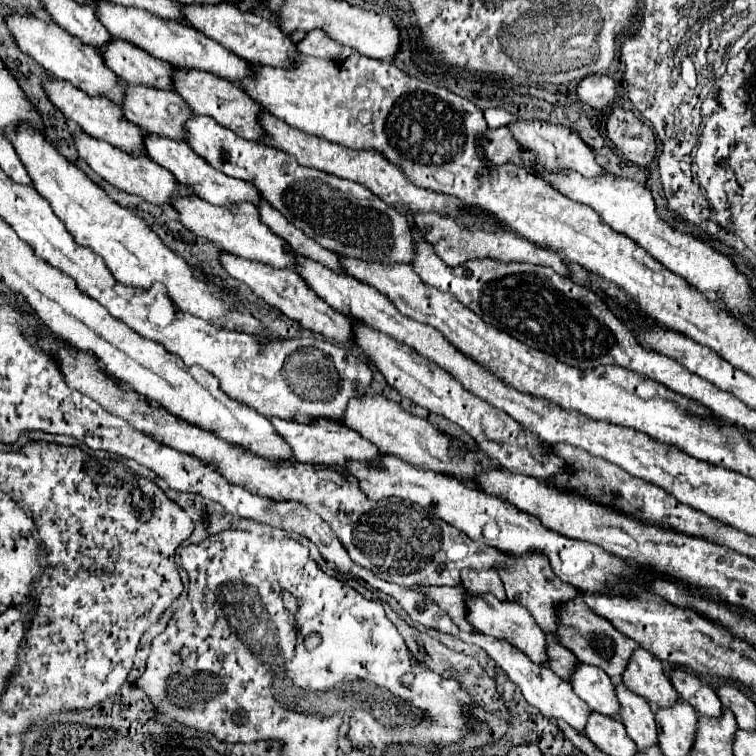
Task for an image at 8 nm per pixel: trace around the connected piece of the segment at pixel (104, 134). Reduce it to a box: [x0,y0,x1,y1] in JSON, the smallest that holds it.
[44,80,146,156]

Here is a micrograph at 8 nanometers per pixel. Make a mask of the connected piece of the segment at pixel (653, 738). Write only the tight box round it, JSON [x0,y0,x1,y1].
[616,684,658,750]

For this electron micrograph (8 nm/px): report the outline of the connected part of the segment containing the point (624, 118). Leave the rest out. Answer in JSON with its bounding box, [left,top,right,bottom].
[608,108,656,166]

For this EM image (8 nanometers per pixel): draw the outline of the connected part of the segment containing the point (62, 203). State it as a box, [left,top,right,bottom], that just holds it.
[4,128,270,336]

